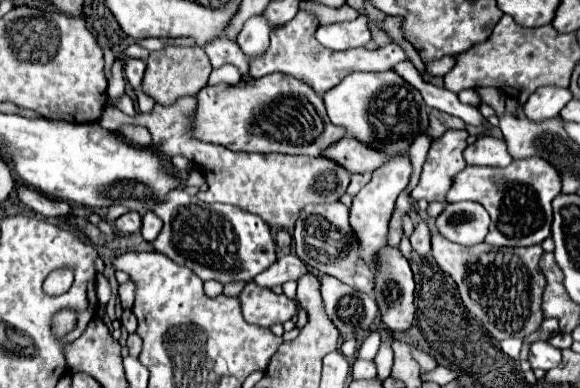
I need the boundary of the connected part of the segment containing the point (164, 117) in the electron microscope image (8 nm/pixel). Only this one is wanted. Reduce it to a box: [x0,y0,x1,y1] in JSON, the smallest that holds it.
[132,97,350,231]

